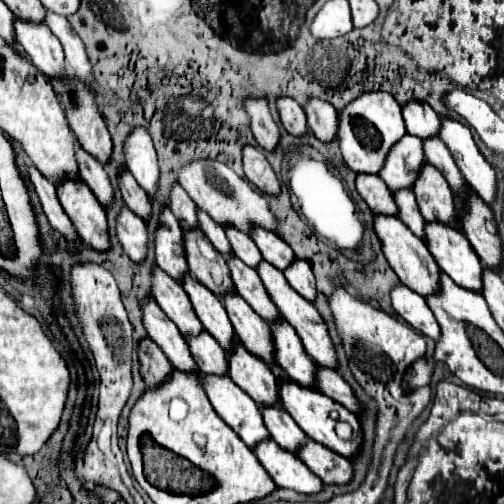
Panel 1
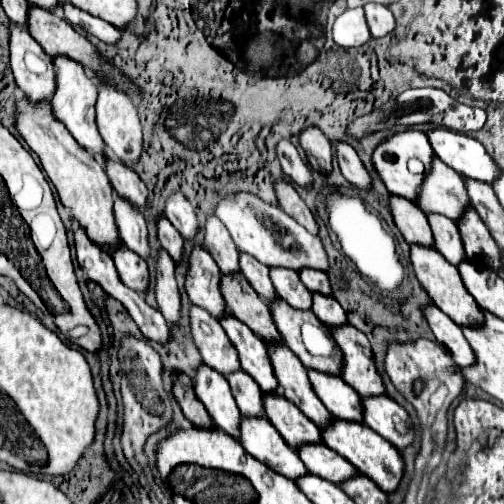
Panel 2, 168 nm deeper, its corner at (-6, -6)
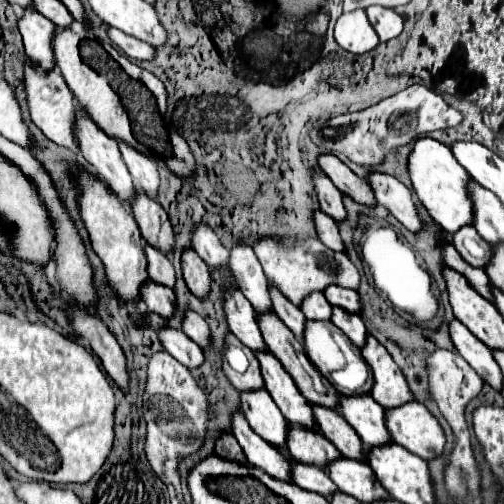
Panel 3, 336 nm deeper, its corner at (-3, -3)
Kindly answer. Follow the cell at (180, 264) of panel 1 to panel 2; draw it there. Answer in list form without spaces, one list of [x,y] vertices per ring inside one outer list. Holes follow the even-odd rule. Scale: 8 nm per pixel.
[[[194,245],[190,253],[190,265],[184,277],[184,291],[188,293],[194,305],[204,307],[216,319],[220,319],[220,315],[226,313],[218,281],[220,281],[218,265],[204,247]]]

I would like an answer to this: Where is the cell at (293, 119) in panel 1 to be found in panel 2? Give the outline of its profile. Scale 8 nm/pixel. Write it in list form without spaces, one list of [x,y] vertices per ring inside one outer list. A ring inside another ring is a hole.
[[[306,127],[300,131],[300,145],[306,151],[308,163],[320,171],[320,173],[330,173],[332,169],[332,147],[326,135],[318,127]]]

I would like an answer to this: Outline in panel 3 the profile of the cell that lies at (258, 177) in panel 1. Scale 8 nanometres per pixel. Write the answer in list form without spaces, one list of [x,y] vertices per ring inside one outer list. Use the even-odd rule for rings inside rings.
[[[315,212],[315,224],[317,224],[319,240],[325,246],[329,246],[335,252],[347,252],[347,246],[339,236],[339,226],[333,218],[329,218],[325,212]]]

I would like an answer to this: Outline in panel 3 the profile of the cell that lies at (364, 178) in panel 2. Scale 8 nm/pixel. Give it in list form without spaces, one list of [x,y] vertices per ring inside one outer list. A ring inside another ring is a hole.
[[[371,174],[369,184],[375,192],[375,198],[381,206],[387,206],[389,212],[411,232],[421,232],[425,228],[425,220],[417,212],[417,202],[413,198],[413,190],[401,184],[397,178],[387,174]]]

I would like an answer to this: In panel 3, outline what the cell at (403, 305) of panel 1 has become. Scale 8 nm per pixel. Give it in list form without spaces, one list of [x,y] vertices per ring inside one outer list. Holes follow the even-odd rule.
[[[459,320],[449,324],[451,340],[457,348],[457,352],[475,368],[475,372],[495,390],[501,390],[501,368],[493,360],[493,350],[485,346],[481,340],[477,340]]]

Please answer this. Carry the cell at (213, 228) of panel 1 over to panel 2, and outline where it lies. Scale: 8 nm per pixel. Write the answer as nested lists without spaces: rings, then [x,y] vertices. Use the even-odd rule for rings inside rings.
[[[240,251],[240,255],[238,255],[238,263],[240,263],[242,275],[248,279],[248,283],[256,289],[258,295],[262,295],[266,301],[276,295],[276,291],[268,279],[268,267],[264,267],[258,259],[252,259],[252,255],[248,255],[244,251]]]

